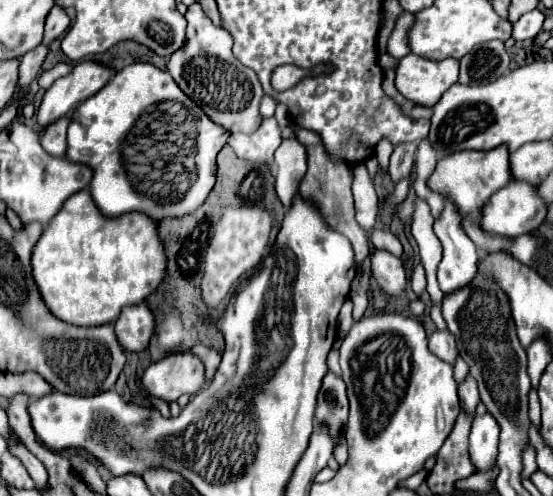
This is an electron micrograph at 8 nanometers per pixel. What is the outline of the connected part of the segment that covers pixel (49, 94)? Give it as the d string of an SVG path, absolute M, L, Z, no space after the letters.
M80 62L74 66L74 70L58 78L44 94L44 100L38 108L38 124L40 128L50 126L50 122L60 120L70 110L74 110L78 104L94 96L98 90L102 90L114 72L110 68L104 68L96 62Z

